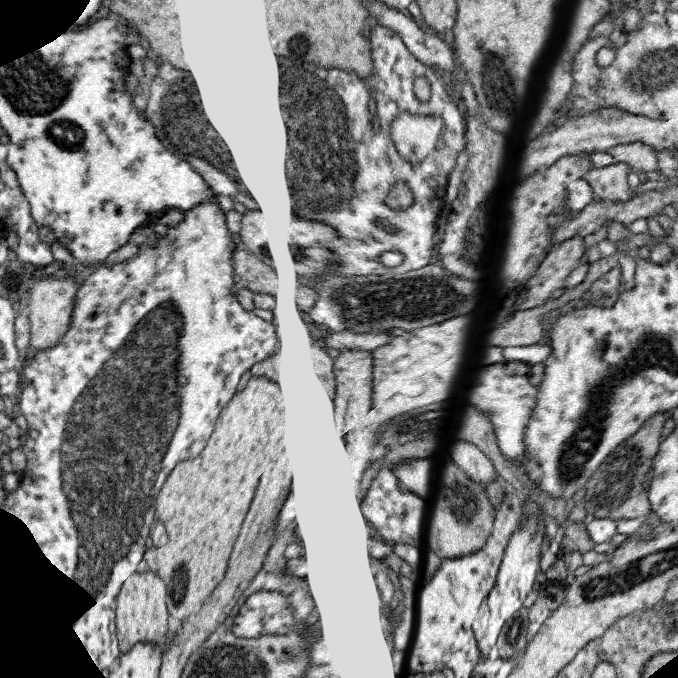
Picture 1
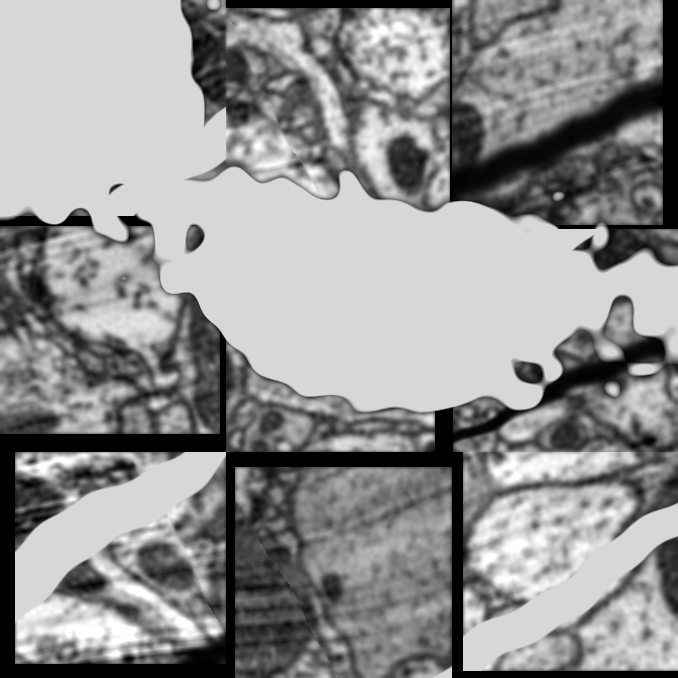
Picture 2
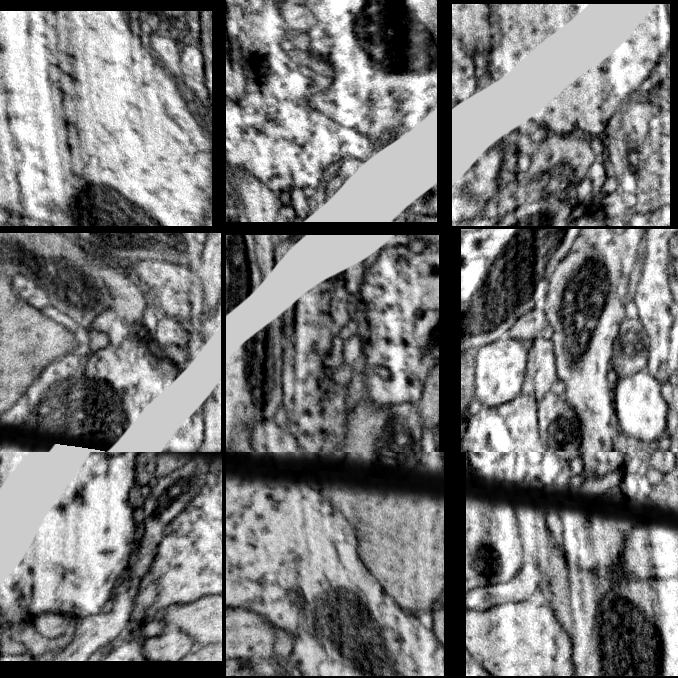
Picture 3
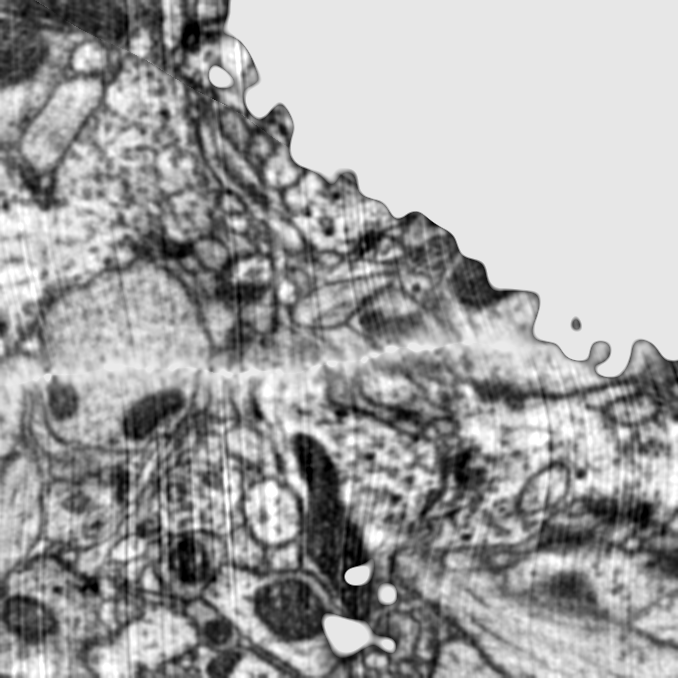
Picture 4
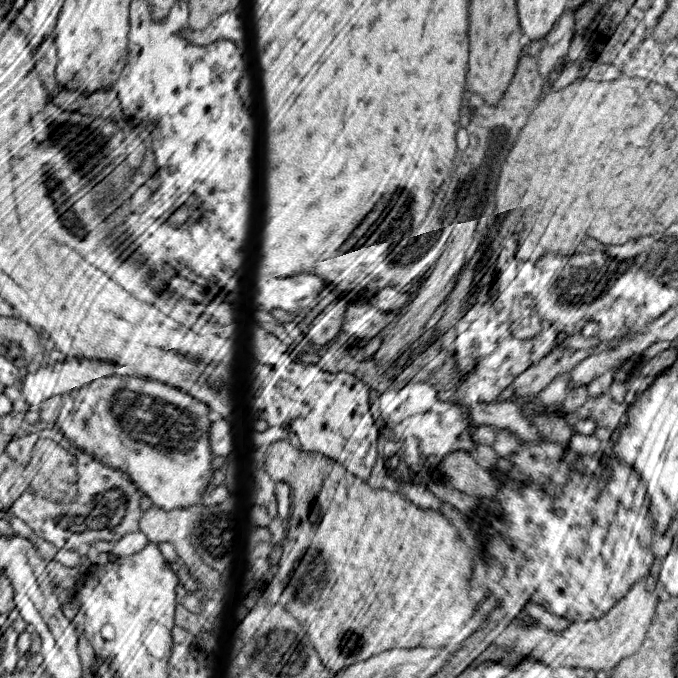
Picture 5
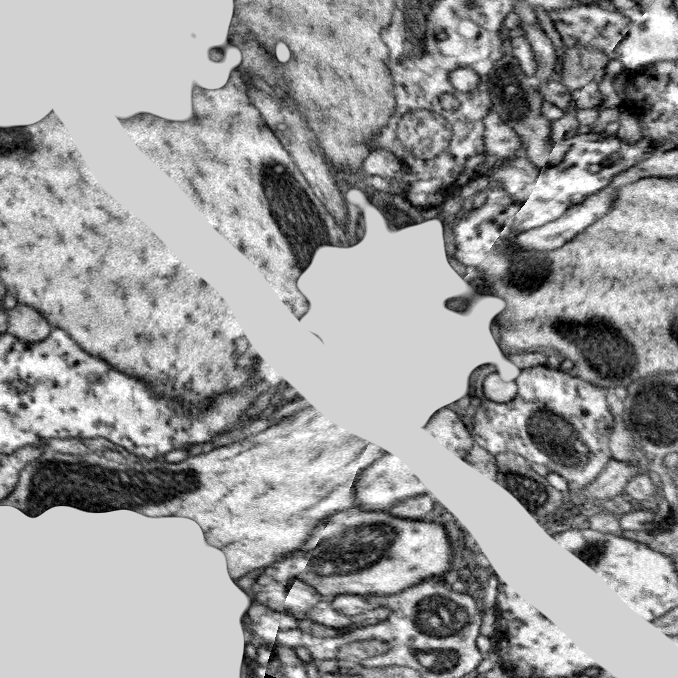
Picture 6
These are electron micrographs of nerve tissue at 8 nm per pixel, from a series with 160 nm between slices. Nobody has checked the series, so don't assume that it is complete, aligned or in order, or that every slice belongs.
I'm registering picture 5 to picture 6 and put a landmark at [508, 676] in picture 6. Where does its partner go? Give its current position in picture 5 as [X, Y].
[64, 578]

